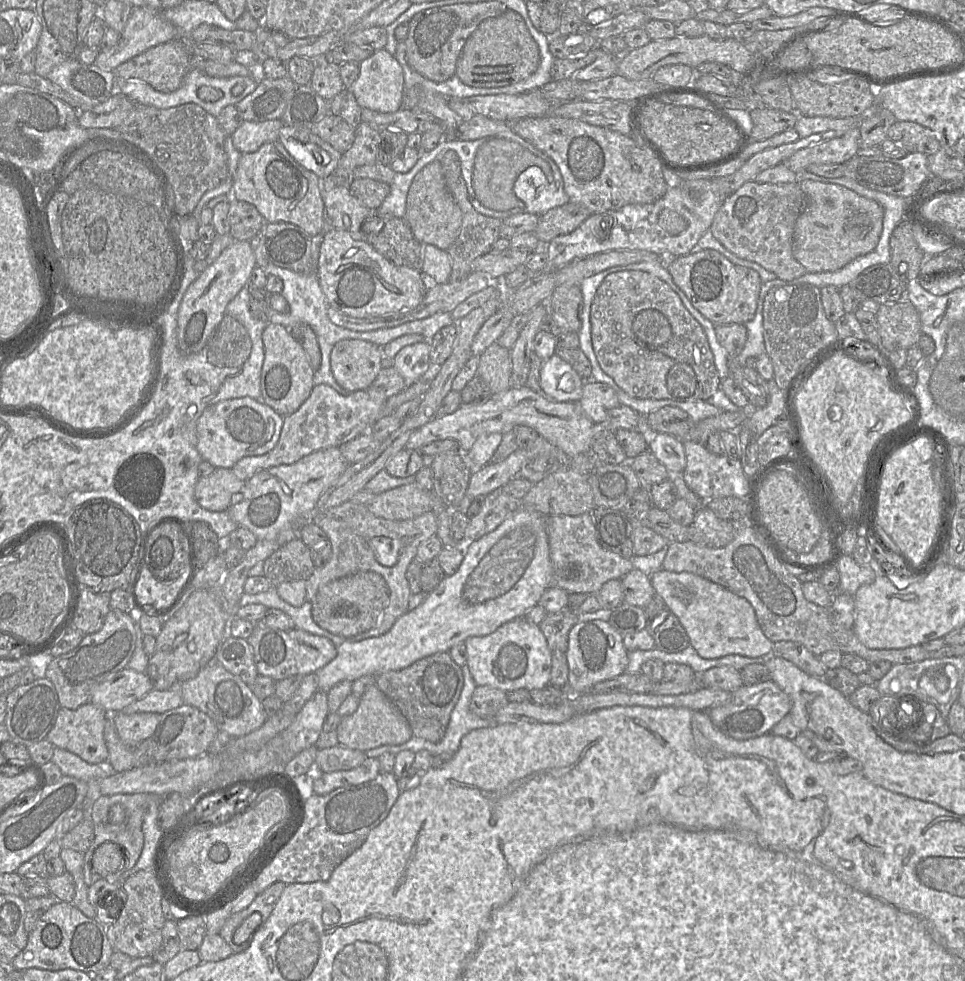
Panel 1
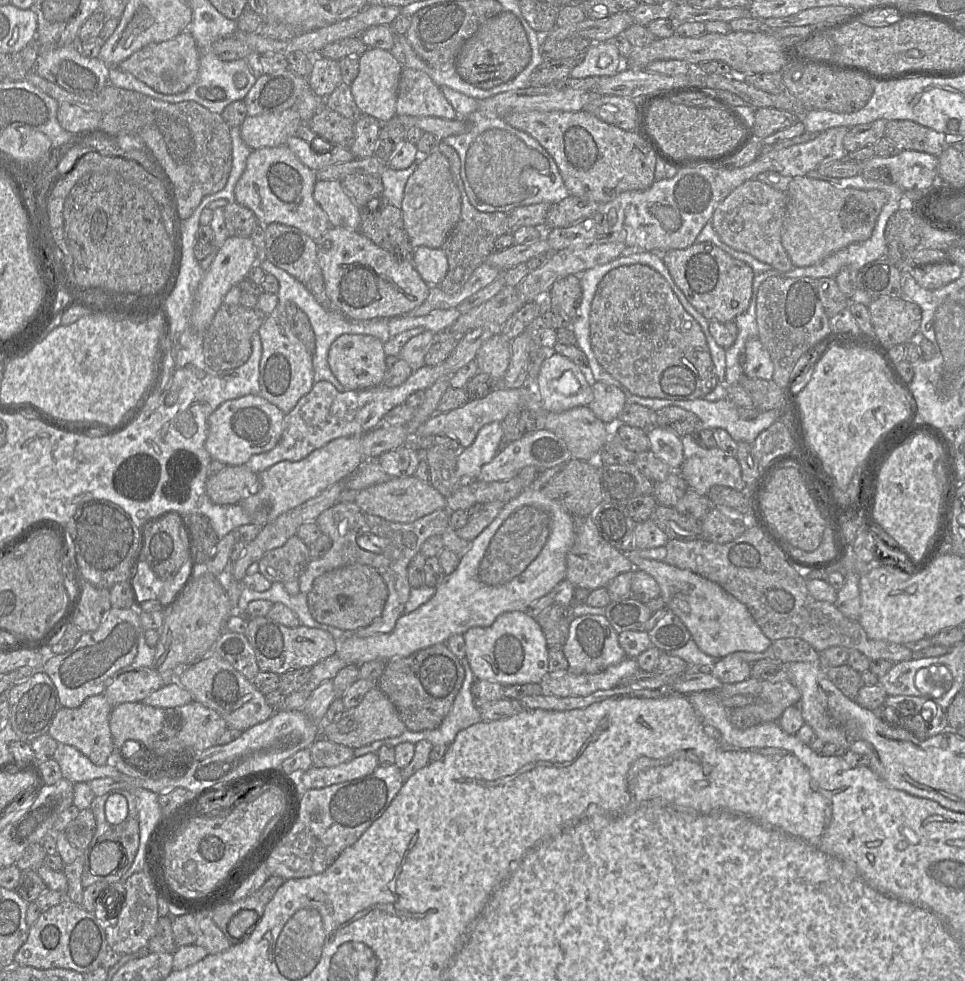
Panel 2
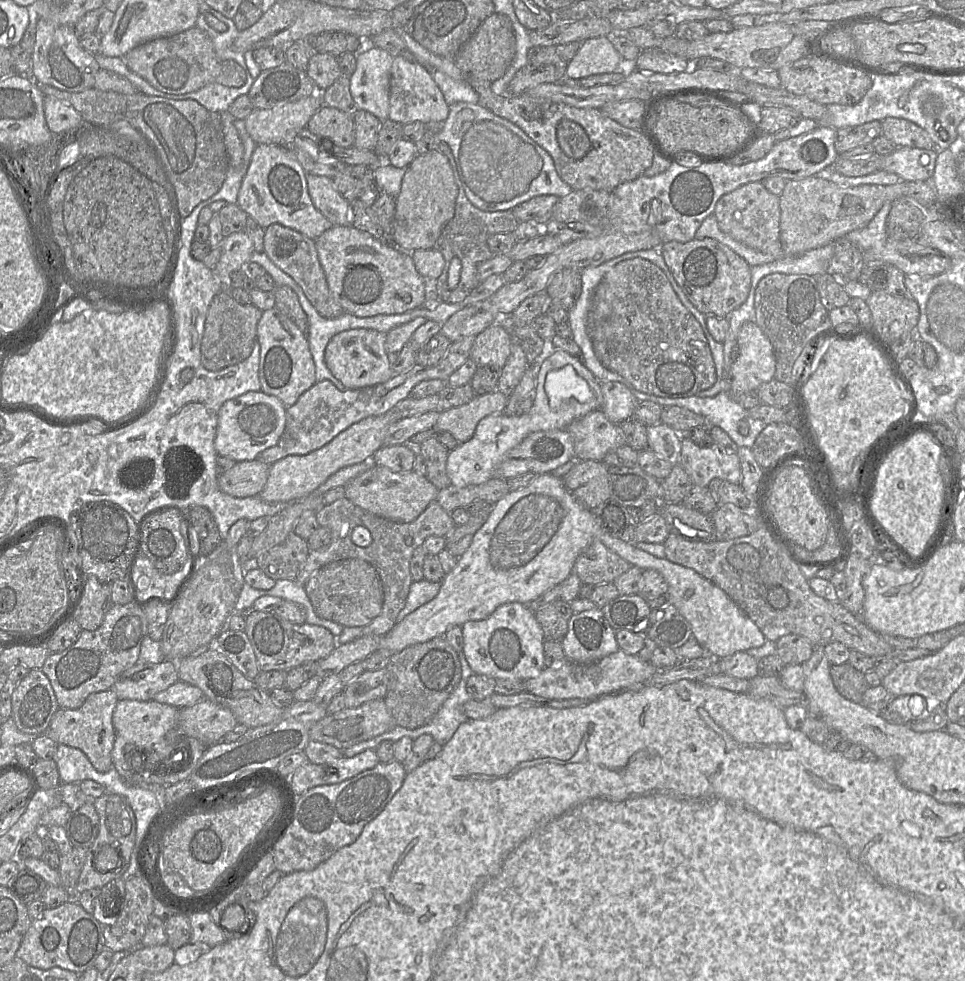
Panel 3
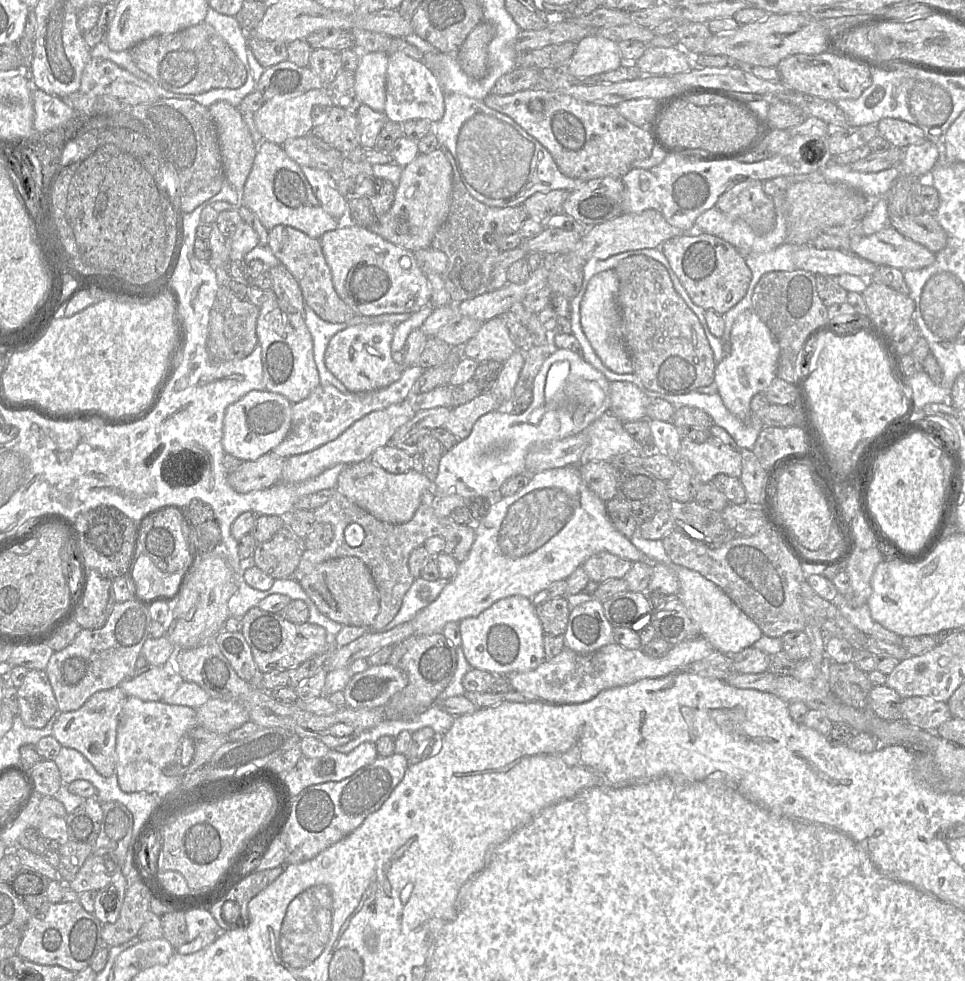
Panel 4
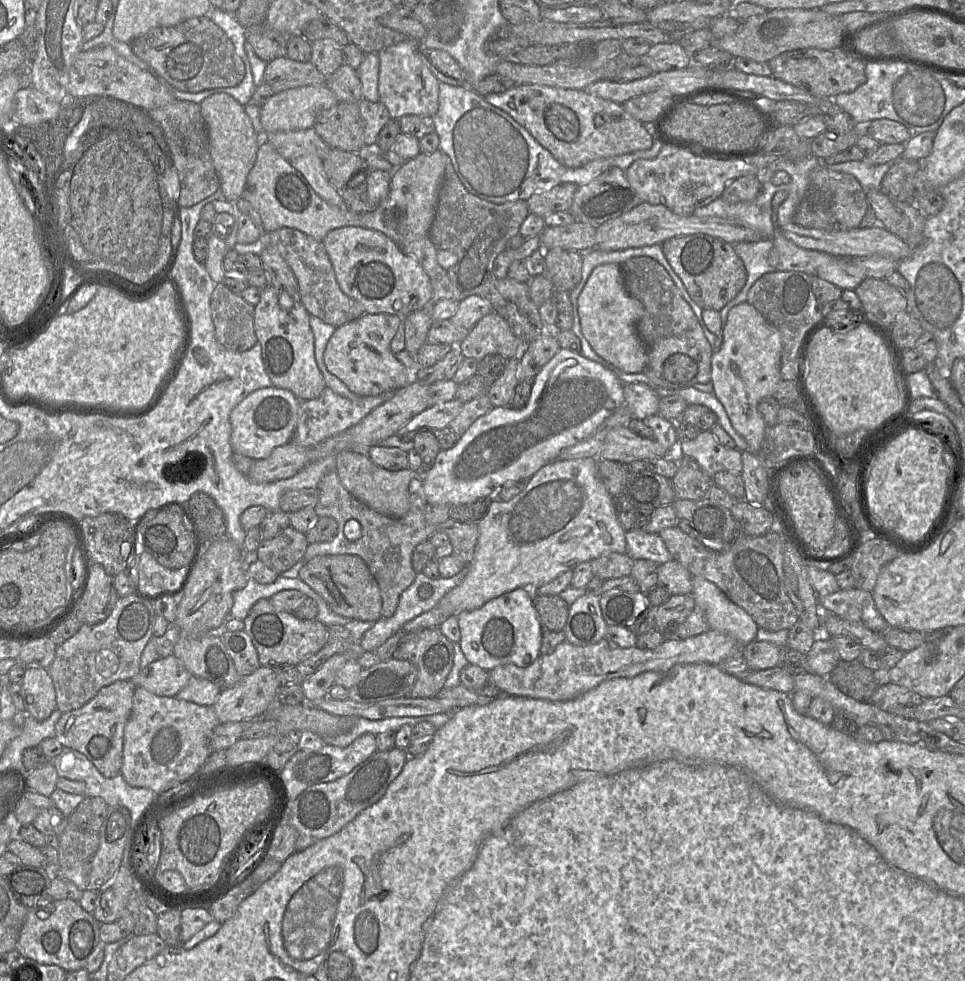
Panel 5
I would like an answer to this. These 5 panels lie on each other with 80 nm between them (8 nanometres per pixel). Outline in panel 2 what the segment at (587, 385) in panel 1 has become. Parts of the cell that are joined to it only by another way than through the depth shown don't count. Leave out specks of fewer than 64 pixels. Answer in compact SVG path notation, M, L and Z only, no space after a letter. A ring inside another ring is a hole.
M594 382L592 390L594 398L588 407L599 420L614 428L619 414L627 404L625 394L619 388L603 382Z

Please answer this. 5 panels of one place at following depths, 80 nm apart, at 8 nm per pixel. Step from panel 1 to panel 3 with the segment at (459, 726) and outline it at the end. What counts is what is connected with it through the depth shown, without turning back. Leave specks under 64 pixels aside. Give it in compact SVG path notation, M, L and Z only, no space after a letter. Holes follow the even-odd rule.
M458 652L458 657L462 669L461 680L429 724L416 729L408 729L397 725L386 733L342 750L343 756L353 757L366 749L376 750L383 741L389 740L395 743L405 736L415 740L420 735L429 734L439 744L446 744L452 738L458 727L468 720L468 717L464 713L464 705L471 699L467 692L466 684L468 678L474 672L469 666L463 652Z

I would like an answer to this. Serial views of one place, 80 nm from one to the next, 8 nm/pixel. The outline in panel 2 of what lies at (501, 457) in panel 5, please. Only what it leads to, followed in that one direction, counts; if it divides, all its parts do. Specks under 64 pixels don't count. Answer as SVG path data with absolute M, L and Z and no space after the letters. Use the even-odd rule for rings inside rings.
M554 351L548 353L541 365L538 391L543 410L555 413L588 406L594 398L592 385L580 368ZM501 422L484 425L474 442L461 449L457 457L457 475L464 481L476 480L484 465L488 464L502 447Z

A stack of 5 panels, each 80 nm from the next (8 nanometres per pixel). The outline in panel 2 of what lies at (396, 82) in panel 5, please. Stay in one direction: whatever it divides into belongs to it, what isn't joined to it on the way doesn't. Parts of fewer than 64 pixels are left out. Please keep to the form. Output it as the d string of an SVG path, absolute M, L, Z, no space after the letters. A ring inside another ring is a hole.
M404 66L398 85L396 115L459 118L441 88L425 72Z

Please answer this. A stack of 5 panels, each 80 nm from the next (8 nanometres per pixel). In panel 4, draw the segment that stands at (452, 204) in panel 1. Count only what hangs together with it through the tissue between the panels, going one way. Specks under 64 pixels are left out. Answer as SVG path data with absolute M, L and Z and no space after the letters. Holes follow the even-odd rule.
M440 147L429 153L419 153L413 161L402 167L395 185L395 196L390 209L369 229L385 240L412 252L431 247L433 237L447 217L452 193L452 168Z

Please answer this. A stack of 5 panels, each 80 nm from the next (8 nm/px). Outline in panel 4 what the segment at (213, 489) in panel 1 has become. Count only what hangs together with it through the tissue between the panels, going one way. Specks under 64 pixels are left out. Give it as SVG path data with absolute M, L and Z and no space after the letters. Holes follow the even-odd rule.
M270 451L256 460L243 461L234 472L228 474L228 484L238 493L269 488L282 482L286 459Z

